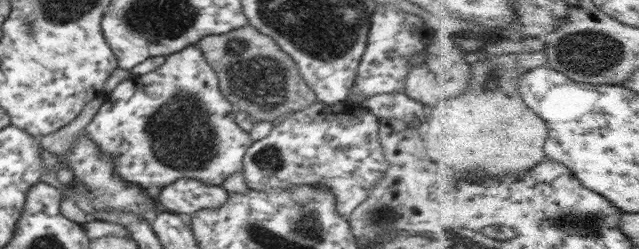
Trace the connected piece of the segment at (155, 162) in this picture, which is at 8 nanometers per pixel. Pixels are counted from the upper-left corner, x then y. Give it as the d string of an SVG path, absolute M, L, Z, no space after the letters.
M190 45L168 55L162 66L144 76L132 76L105 97L84 132L95 142L100 154L112 158L115 173L124 180L145 189L167 187L178 178L201 180L204 184L220 187L228 176L242 172L244 156L253 141L249 132L238 126L235 106L220 92L216 72L196 46Z

